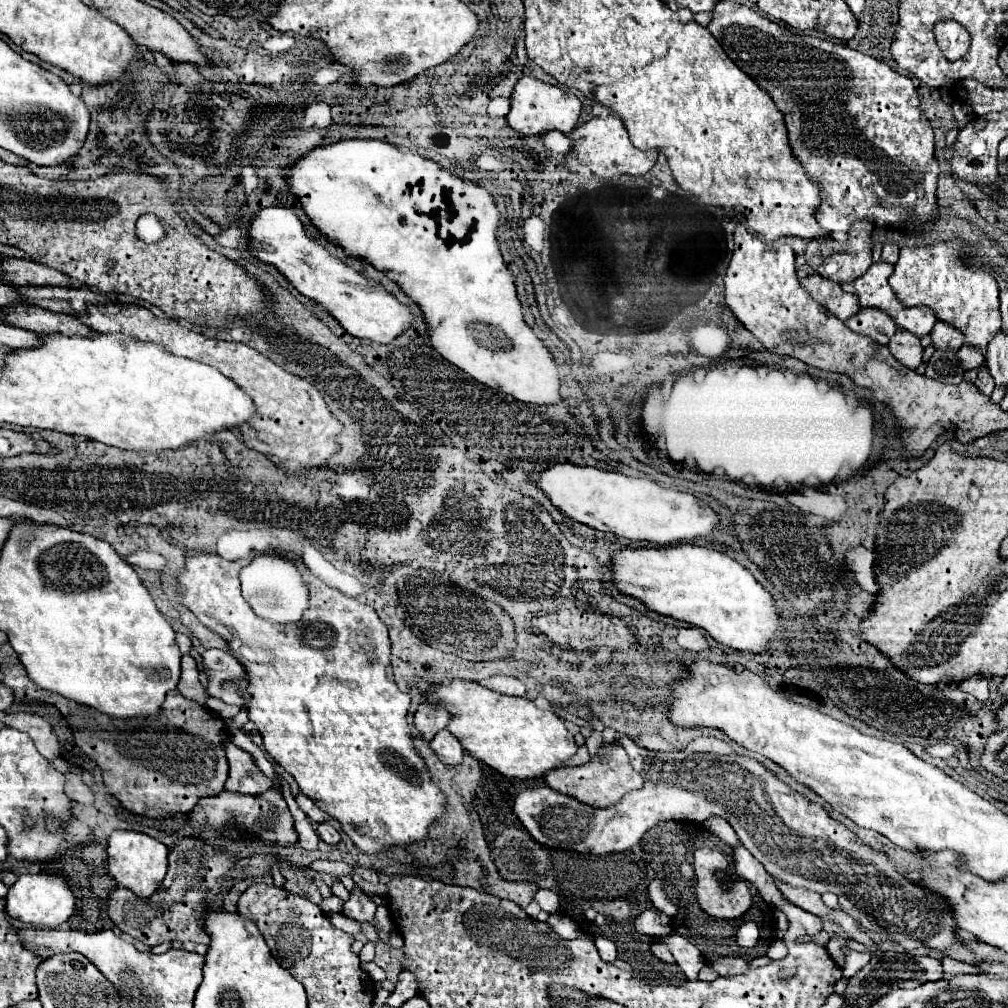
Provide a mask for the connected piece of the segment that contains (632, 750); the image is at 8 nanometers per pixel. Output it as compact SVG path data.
M619 736L619 742L627 750L631 764L637 770L643 770L645 784L641 790L629 792L617 802L617 806L599 810L593 806L585 806L567 794L557 794L549 788L531 788L523 790L515 798L513 812L531 834L531 838L547 848L557 850L571 850L579 854L611 854L611 852L625 852L639 844L643 834L653 828L657 822L667 820L691 820L691 822L705 822L709 816L725 818L733 830L737 832L741 844L765 866L771 876L781 878L789 886L809 888L813 892L825 894L843 894L851 898L863 912L871 914L895 942L899 942L905 950L913 948L939 948L945 950L951 958L961 962L973 962L973 954L967 946L959 942L955 936L955 920L951 908L945 900L929 890L921 888L915 882L907 882L903 874L893 868L889 856L875 852L869 846L863 846L851 830L847 830L841 822L835 822L827 816L823 806L809 802L799 792L791 790L785 782L781 782L775 774L771 774L765 766L757 760L747 756L717 756L717 754L693 754L693 752L653 752L639 748L631 738Z

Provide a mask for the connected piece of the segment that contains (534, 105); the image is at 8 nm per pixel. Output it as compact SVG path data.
M529 76L521 78L515 84L509 100L511 100L511 110L507 114L507 124L515 132L525 134L525 136L545 134L551 130L559 130L563 134L569 134L577 126L577 118L581 114L581 100L571 90L545 84L537 78L529 78Z

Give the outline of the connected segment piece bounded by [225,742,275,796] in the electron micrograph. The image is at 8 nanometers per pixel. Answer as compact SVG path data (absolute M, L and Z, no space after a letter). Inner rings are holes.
M225 742L225 752L229 764L229 778L225 782L225 790L259 796L269 788L275 788L273 780L269 780L253 762L251 754L235 746L233 742ZM269 780L269 784L267 784Z

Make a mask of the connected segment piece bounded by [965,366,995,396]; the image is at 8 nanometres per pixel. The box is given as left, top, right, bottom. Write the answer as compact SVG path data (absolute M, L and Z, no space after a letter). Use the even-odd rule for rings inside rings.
M985 366L965 372L965 380L971 382L971 384L975 384L981 390L981 394L985 394L985 396L991 396L991 392L995 388L993 378L991 378L991 374L989 374L989 370Z

